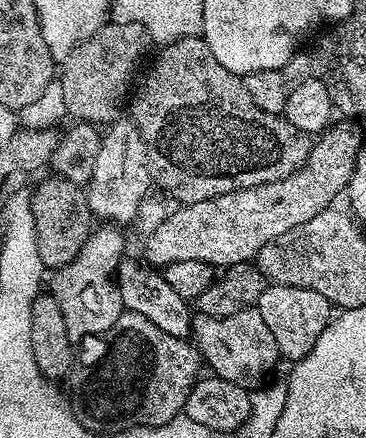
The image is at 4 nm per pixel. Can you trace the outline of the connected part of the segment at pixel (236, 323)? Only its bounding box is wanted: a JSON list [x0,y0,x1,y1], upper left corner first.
[191,307,282,389]

